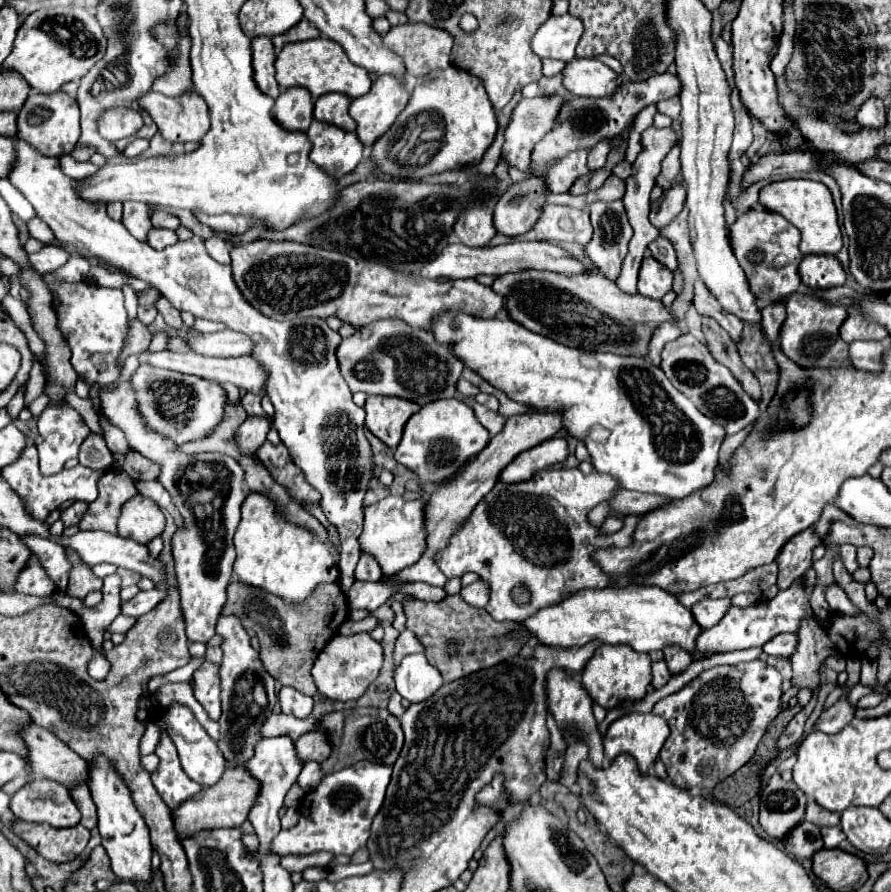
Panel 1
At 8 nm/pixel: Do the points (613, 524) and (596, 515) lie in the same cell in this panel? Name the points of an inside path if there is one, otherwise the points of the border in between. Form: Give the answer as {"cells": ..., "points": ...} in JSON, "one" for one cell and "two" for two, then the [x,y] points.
{"cells":"two","points":[[600,527],[602,526],[606,518],[612,513]]}

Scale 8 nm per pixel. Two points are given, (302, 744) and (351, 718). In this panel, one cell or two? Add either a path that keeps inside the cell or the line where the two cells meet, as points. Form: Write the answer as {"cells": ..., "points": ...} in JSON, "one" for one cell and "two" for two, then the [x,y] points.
{"cells":"two","points":[[320,727],[326,728],[332,746],[329,758],[320,763]]}

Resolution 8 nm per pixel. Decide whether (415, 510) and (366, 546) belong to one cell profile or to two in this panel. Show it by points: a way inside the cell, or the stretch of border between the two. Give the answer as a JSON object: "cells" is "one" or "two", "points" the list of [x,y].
{"cells":"one","points":[[418,519]]}

